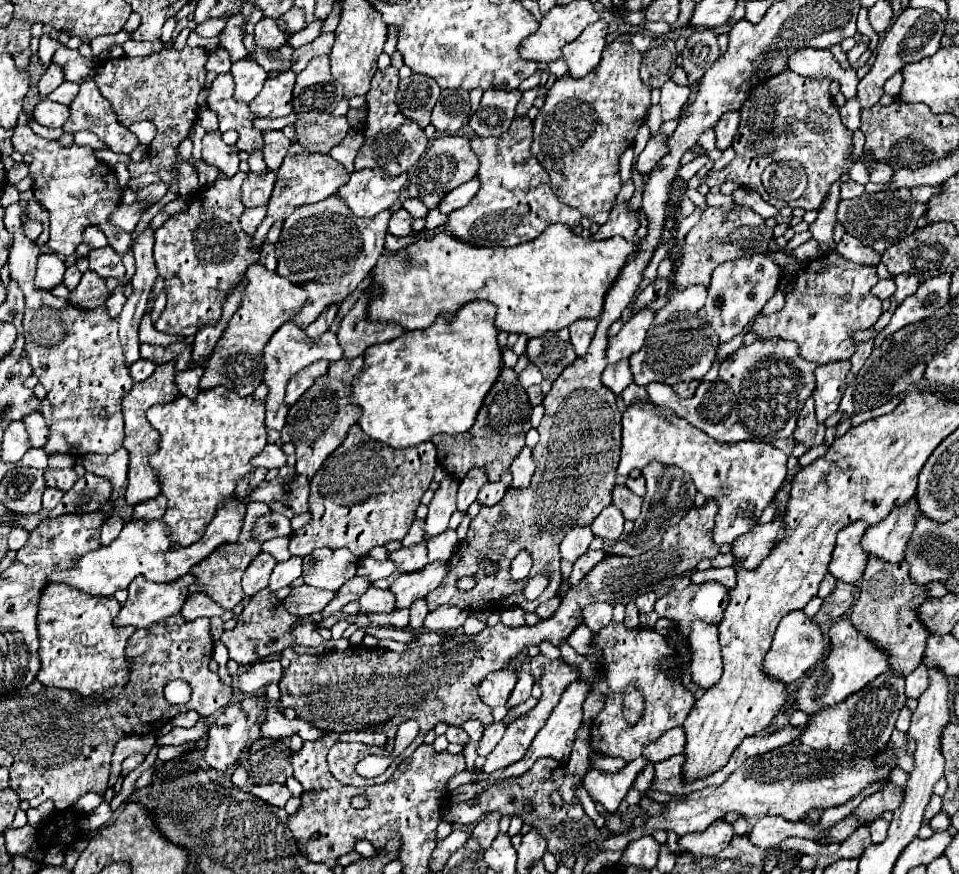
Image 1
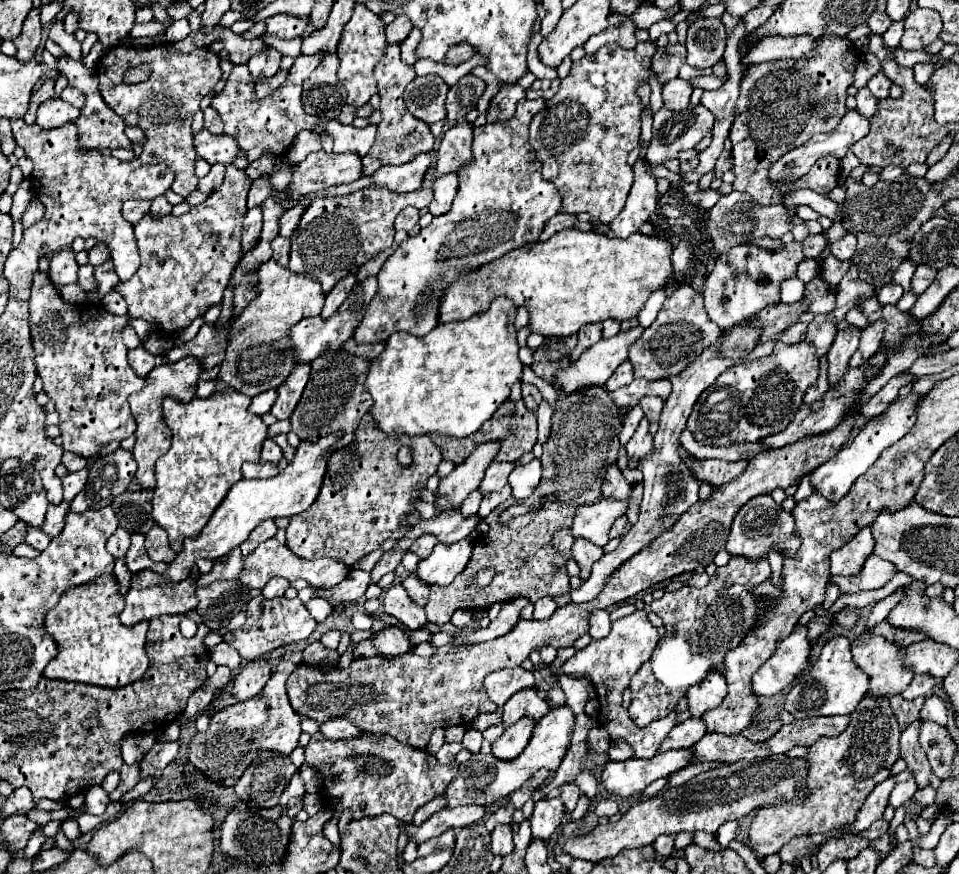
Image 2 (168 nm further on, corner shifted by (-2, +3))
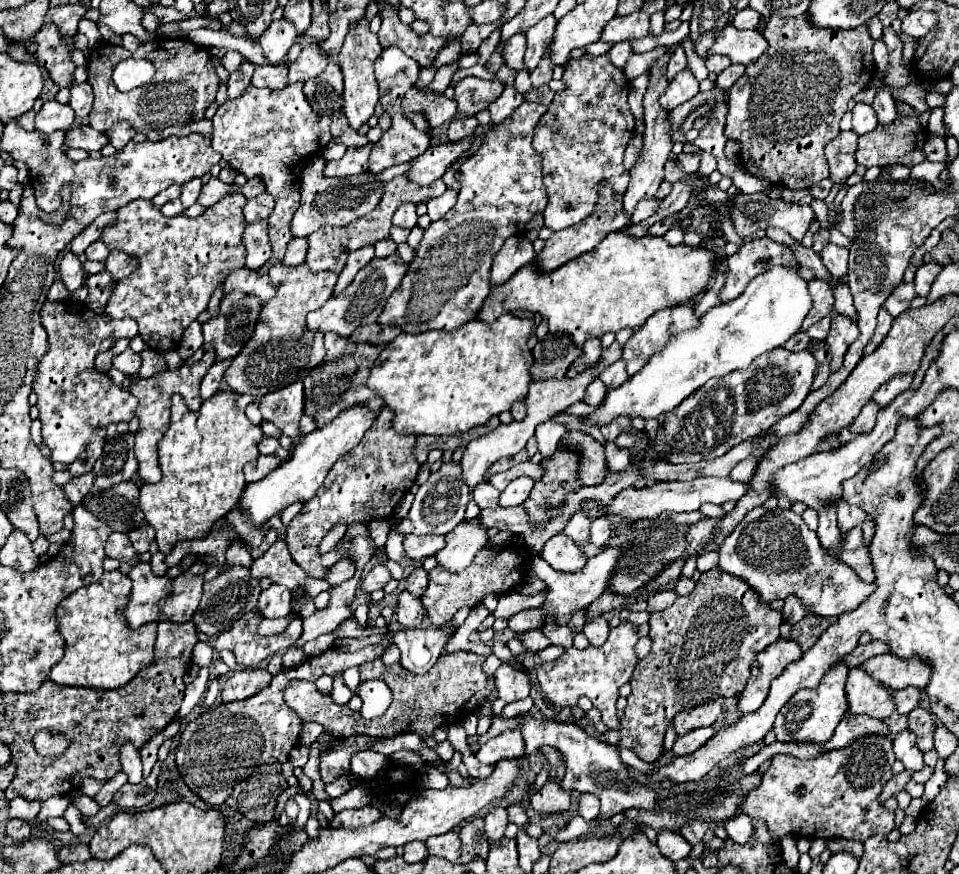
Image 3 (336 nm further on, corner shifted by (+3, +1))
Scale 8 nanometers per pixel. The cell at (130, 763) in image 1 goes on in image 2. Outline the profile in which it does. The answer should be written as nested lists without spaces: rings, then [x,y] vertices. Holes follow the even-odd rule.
[[[124,764],[122,770],[120,770],[120,784],[118,784],[118,790],[122,792],[128,792],[136,786],[138,782],[138,766],[128,766]]]

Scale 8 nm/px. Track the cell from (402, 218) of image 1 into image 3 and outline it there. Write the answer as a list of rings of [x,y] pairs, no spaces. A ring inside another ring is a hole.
[[[403,204],[399,210],[393,214],[393,224],[403,226],[403,228],[413,228],[417,224],[417,214],[413,204]]]

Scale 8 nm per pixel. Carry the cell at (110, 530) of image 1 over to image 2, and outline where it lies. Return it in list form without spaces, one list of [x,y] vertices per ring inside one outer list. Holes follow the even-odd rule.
[[[118,528],[118,530],[110,536],[110,540],[108,540],[108,552],[110,552],[114,558],[126,556],[128,546],[130,546],[130,534],[128,534],[128,532],[122,532],[122,528]]]

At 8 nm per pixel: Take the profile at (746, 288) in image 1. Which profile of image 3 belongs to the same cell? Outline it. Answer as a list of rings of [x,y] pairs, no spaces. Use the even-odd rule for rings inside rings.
[[[771,238],[753,240],[743,244],[733,256],[727,256],[727,280],[719,292],[719,304],[735,300],[743,294],[745,286],[769,266],[799,266],[793,250],[787,244]]]

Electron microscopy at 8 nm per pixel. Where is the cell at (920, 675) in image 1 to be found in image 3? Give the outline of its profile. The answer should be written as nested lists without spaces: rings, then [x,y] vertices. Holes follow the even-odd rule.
[[[907,686],[905,690],[895,690],[893,692],[895,698],[895,706],[899,714],[909,714],[913,708],[919,706],[919,698],[921,698],[921,690]]]

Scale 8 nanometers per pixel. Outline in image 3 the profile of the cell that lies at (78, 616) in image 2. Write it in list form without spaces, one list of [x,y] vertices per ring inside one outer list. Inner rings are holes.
[[[105,572],[99,582],[79,588],[57,606],[57,628],[65,638],[65,656],[51,668],[49,678],[61,686],[85,688],[121,688],[135,678],[135,674],[153,662],[153,642],[157,624],[145,624],[129,630],[117,608],[127,604],[131,580],[115,572]]]

